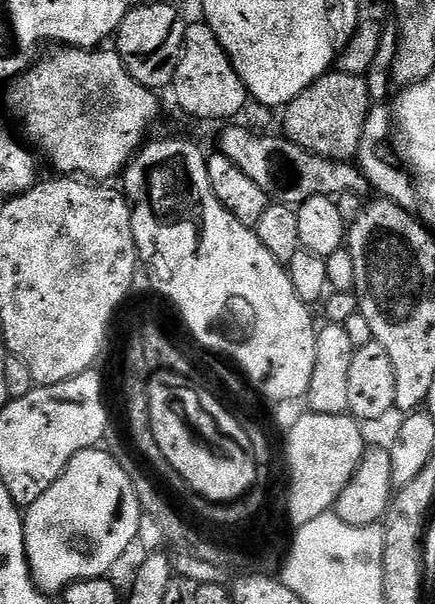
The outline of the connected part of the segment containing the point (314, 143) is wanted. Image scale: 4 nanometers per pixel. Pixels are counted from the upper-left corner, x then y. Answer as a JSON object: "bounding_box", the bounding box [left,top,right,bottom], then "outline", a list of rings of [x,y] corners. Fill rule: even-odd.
{"bounding_box":[283,69,371,161],"outline":[[[333,69],[319,77],[299,97],[283,108],[285,114],[284,138],[295,145],[328,159],[353,161],[358,158],[363,141],[363,129],[371,110],[369,84],[362,76],[348,75]]]}

